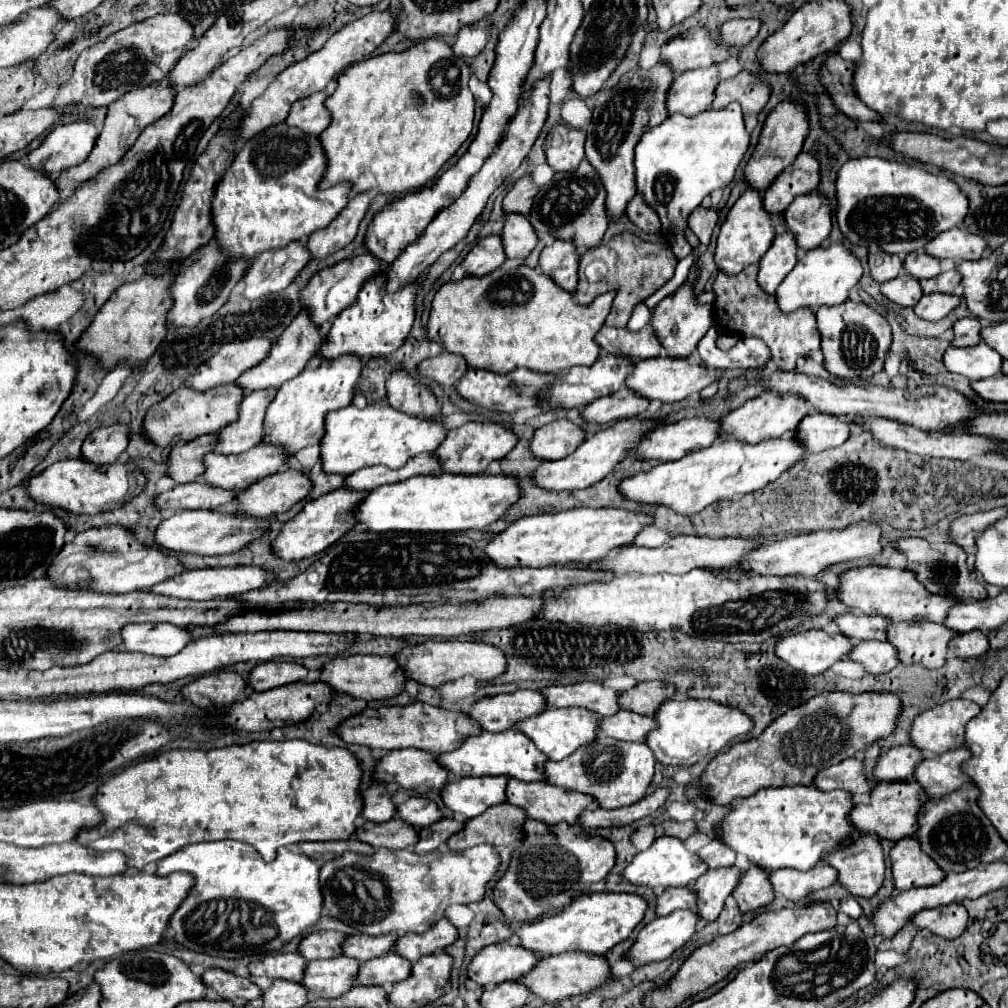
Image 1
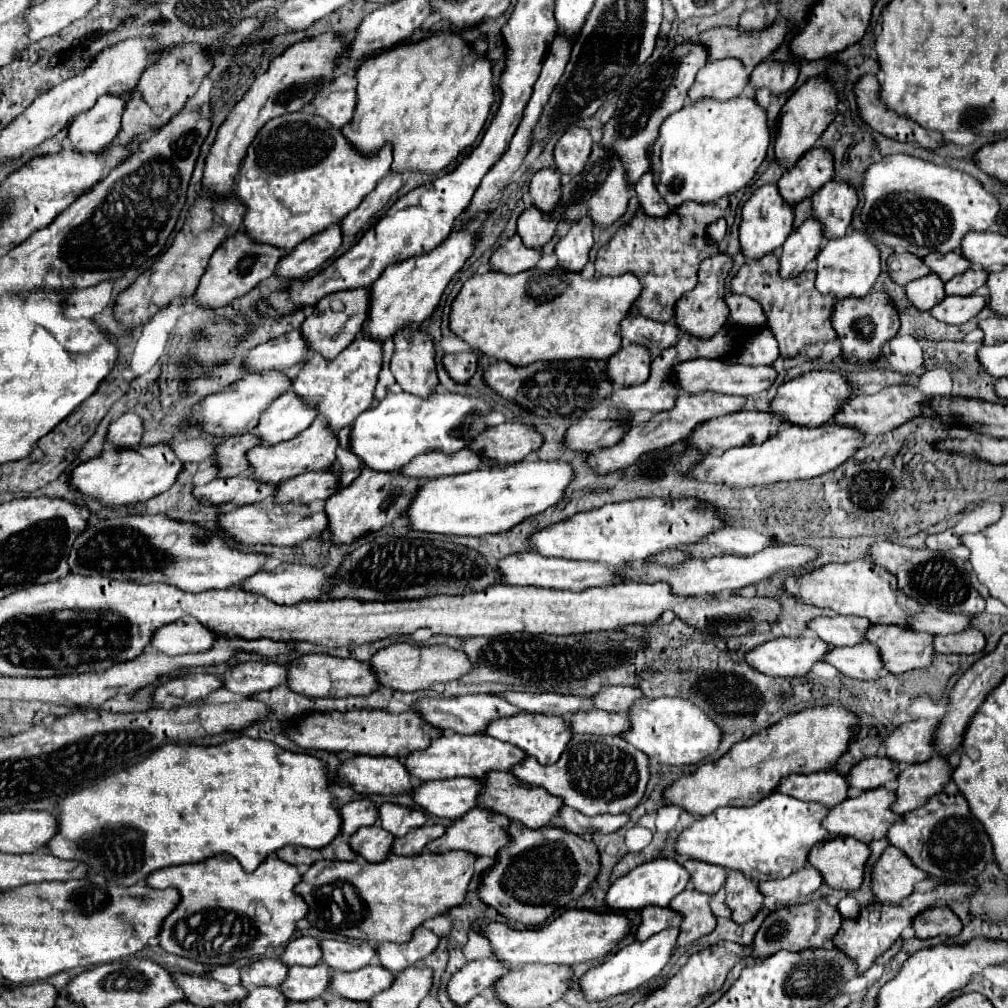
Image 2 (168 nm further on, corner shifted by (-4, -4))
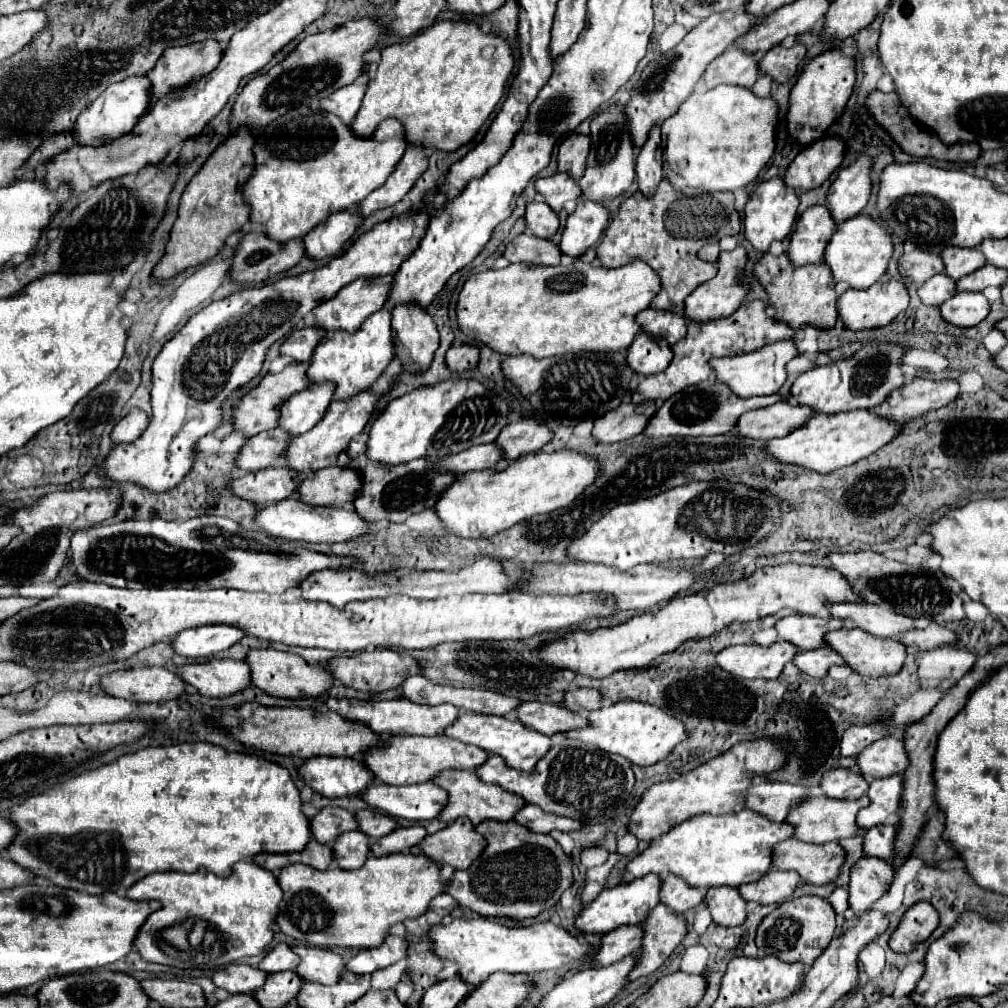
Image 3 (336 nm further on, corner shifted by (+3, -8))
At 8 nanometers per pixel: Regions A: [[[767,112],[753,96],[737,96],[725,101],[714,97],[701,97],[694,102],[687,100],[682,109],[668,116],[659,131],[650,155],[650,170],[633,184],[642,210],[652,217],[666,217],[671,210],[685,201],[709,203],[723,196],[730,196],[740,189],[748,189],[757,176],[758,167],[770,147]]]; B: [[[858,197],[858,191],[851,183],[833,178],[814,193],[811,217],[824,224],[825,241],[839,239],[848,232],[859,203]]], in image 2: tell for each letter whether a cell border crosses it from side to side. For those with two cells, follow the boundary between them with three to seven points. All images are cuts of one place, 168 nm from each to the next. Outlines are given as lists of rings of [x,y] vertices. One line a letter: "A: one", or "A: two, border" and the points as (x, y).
A: two, border (651, 169), (657, 190), (671, 209)
B: one

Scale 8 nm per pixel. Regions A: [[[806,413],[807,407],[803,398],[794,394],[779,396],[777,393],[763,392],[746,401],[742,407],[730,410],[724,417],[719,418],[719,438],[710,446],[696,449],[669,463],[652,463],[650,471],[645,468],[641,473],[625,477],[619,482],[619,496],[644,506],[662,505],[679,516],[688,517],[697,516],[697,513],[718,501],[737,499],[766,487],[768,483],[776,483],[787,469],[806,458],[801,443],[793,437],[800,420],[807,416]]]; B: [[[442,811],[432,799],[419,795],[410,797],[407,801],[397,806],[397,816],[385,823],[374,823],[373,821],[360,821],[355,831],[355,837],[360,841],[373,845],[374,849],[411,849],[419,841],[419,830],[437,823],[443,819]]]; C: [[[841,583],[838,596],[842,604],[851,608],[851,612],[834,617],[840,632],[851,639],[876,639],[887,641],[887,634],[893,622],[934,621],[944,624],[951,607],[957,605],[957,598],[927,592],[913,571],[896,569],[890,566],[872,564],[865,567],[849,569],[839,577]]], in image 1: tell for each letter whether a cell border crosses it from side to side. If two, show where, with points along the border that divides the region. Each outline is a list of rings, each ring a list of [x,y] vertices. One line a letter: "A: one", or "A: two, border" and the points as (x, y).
A: two, border (792, 436), (782, 435), (756, 444), (747, 444), (735, 439), (718, 439)
B: two, border (396, 816), (407, 822), (418, 830)
C: two, border (852, 611), (861, 611), (865, 614), (881, 614), (893, 621)

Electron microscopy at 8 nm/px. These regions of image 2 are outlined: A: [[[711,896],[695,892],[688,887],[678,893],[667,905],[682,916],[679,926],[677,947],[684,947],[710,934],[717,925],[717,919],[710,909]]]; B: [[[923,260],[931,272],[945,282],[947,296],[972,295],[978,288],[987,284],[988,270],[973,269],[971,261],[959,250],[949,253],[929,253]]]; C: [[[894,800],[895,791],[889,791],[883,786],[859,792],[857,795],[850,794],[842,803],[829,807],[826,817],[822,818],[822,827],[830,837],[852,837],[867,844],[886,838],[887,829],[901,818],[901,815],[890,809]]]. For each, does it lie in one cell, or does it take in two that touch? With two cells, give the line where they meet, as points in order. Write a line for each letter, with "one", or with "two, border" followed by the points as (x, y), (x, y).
A: one
B: two, border (972, 268), (970, 267), (964, 272), (952, 276), (945, 282)
C: one

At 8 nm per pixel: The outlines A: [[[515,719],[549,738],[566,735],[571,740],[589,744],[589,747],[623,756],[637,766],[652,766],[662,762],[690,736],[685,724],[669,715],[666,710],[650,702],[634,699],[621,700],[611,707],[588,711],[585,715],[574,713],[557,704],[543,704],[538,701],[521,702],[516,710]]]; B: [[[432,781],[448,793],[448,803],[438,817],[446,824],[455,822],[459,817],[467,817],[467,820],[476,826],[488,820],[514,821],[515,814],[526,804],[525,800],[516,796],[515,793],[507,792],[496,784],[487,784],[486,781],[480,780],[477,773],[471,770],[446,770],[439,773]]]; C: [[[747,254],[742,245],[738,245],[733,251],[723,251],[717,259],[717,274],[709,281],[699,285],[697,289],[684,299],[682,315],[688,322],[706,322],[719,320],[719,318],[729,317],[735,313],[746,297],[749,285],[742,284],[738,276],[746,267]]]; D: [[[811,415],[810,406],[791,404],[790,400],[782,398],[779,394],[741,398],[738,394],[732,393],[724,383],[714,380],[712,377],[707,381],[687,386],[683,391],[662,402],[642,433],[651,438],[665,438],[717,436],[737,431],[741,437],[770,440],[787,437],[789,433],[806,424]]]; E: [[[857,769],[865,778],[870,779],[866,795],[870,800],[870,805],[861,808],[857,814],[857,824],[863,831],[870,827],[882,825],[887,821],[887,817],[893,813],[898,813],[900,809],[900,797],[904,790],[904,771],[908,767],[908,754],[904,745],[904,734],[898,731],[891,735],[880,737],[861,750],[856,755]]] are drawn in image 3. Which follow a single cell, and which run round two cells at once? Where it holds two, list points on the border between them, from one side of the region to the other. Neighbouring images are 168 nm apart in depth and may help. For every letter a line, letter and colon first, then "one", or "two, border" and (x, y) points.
A: two, border (585, 715), (588, 722), (586, 726), (569, 730), (565, 734)
B: one
C: one
D: two, border (782, 398), (767, 406), (745, 412), (737, 420), (735, 424), (736, 430)
E: two, border (903, 772), (886, 776), (870, 779)

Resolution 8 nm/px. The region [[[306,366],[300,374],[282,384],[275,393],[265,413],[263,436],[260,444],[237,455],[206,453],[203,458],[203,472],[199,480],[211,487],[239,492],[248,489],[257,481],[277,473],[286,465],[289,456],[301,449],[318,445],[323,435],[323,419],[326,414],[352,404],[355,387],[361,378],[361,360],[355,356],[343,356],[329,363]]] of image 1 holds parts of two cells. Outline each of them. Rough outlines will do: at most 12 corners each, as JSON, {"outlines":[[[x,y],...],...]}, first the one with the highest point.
{"outlines":[[[361,360],[306,366],[265,413],[261,445],[318,445],[326,414],[352,404]],[[269,445],[206,453],[199,480],[239,492],[277,473],[289,456]]]}

